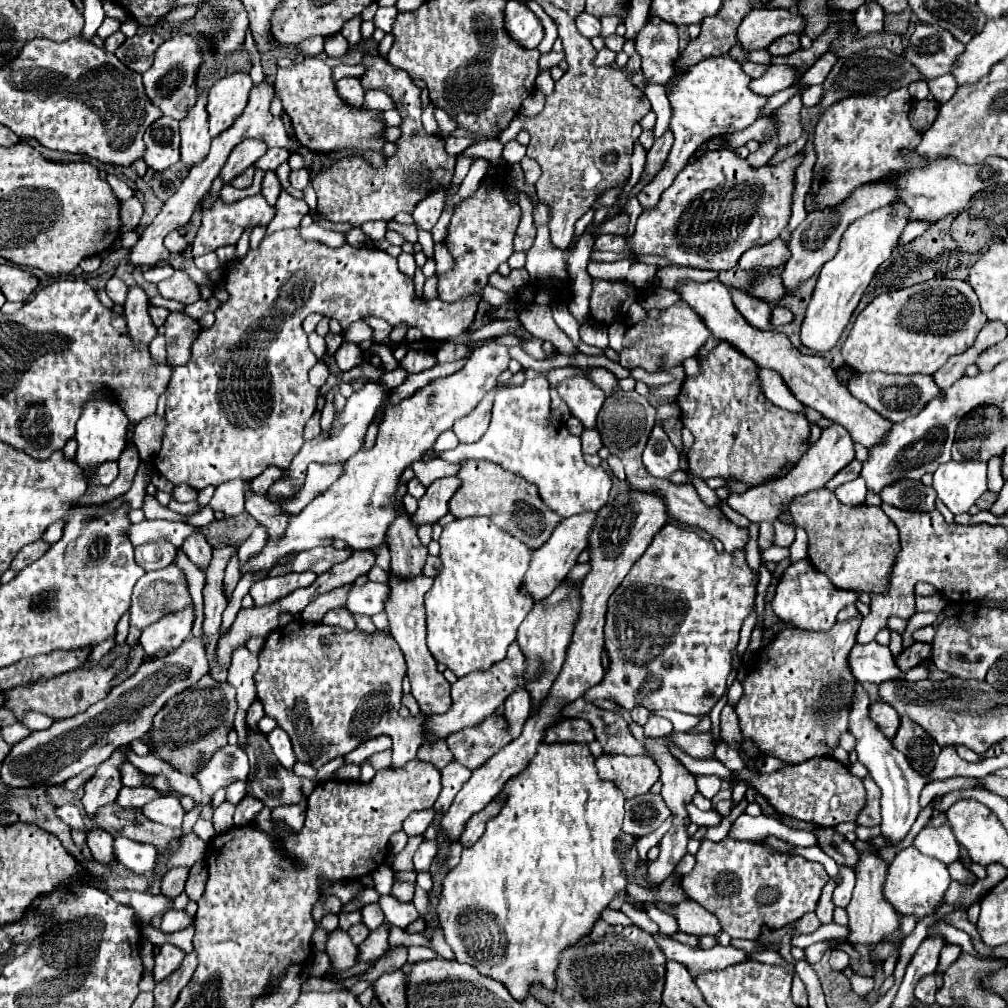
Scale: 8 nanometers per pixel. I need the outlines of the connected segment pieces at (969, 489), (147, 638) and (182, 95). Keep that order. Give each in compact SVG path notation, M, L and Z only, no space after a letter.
M954 462L942 464L934 472L932 488L952 514L968 512L970 506L988 490L988 470L984 462Z
M184 608L178 612L170 612L170 616L162 616L162 620L150 624L150 628L142 630L140 644L144 646L146 656L172 652L178 648L192 632L194 608Z
M178 34L170 40L166 40L158 48L152 68L148 72L144 72L142 76L144 76L144 86L146 86L148 98L152 100L152 104L162 108L164 116L182 120L182 118L186 118L188 108L196 104L196 100L198 100L196 76L198 76L200 64L202 64L202 46L190 34Z

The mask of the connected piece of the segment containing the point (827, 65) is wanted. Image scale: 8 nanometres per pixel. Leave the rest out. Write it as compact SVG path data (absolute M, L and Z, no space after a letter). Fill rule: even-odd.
M826 52L826 54L802 76L800 82L806 82L806 84L822 84L822 82L826 80L824 76L832 70L832 66L836 64L836 60L838 60L836 52Z

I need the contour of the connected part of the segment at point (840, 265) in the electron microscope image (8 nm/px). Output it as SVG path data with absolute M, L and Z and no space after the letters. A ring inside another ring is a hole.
M890 204L886 208L880 208L876 212L866 214L864 218L858 218L848 226L840 240L838 254L824 264L820 270L812 300L806 310L806 318L802 322L800 330L800 342L810 348L812 352L828 352L836 346L840 340L844 328L848 326L862 294L866 292L868 284L872 282L878 266L890 258L892 250L898 244L898 238L908 224L908 208L904 204ZM896 210L898 214L892 216L890 212Z

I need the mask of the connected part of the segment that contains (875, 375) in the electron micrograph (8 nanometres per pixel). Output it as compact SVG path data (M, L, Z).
M868 372L862 376L852 376L848 380L848 390L854 398L868 404L872 410L882 414L884 418L892 422L902 422L908 418L908 414L918 414L932 398L940 396L940 388L934 384L932 376L896 376L896 374L884 374L884 372Z

